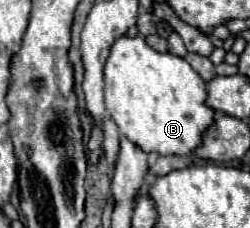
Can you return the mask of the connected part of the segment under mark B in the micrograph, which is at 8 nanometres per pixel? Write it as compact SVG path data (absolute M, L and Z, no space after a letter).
M120 36L108 56L104 68L104 94L106 94L106 112L116 122L122 136L132 144L140 146L146 154L158 152L160 156L188 156L196 146L200 146L204 132L214 122L214 110L206 106L206 82L194 72L194 68L174 54L160 54L152 50L142 36L126 38Z

